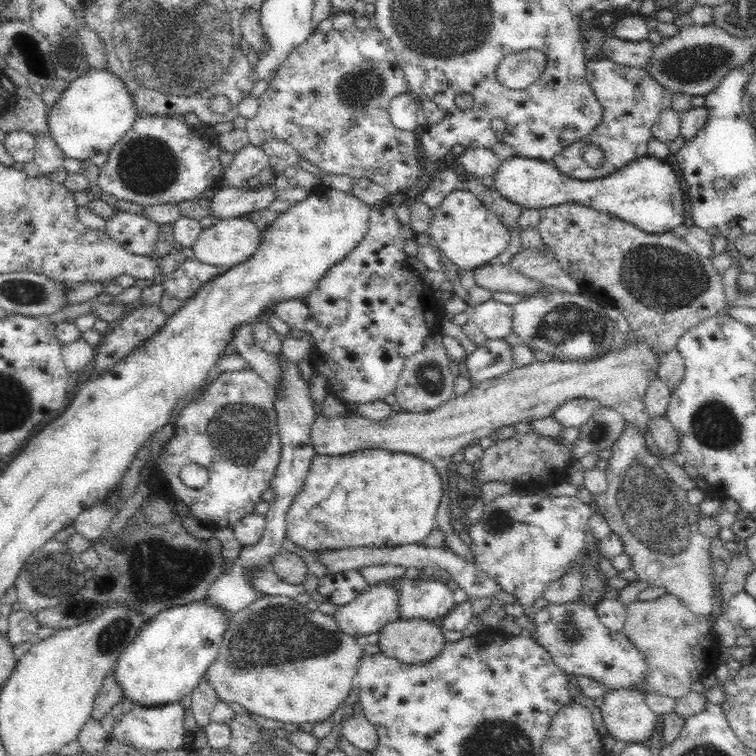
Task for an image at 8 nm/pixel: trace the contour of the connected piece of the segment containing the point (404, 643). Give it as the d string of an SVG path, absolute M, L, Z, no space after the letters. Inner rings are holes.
M415 618L388 622L379 632L378 646L381 654L399 662L424 664L436 658L446 640L437 622Z

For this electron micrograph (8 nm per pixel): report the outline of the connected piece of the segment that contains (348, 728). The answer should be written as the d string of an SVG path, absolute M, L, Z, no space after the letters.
M364 714L344 717L337 731L346 740L349 740L360 750L372 752L377 745L377 732L375 726L365 718Z

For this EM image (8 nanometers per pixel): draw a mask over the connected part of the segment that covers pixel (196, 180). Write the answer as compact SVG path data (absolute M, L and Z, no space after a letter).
M142 115L114 147L108 150L107 162L100 167L98 186L104 194L138 205L178 205L184 200L208 196L216 190L225 170L220 163L221 147L215 138L192 131L184 115Z

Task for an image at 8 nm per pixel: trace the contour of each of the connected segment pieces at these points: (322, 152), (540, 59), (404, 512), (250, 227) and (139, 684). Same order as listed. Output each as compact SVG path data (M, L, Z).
M353 25L344 31L332 29L327 34L316 30L280 65L276 78L257 98L257 114L247 119L245 131L252 146L262 148L269 138L282 140L294 147L301 158L326 173L368 178L380 184L390 196L403 194L415 186L423 170L418 132L397 129L390 120L390 101L406 91L409 88L404 71L378 29L373 26L358 29Z
M536 49L509 54L497 64L497 82L506 89L524 89L542 74L546 63L546 55Z
M364 449L336 456L315 455L302 490L286 512L285 540L315 552L343 548L396 548L418 544L434 530L436 510L442 498L442 477L423 458L384 449Z
M245 216L228 220L216 220L216 224L212 228L203 230L196 242L192 243L193 258L212 266L233 267L239 265L256 252L261 241L261 235L262 231Z
M206 597L167 608L153 616L116 662L114 674L124 700L129 699L136 706L160 708L191 695L216 661L228 617L222 609L210 605Z

